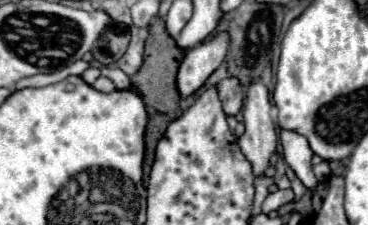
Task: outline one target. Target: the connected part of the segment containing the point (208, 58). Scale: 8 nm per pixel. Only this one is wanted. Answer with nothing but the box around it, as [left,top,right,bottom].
[177,32,229,98]

